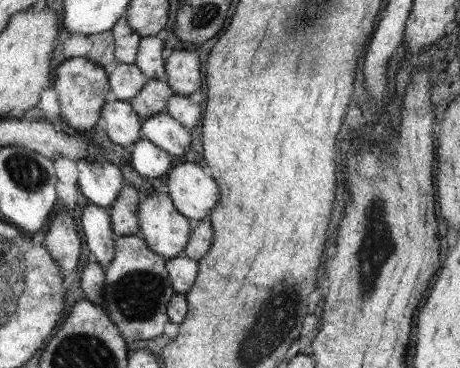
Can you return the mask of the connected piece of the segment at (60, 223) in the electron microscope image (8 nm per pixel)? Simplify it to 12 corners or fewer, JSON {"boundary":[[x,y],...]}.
{"boundary":[[69,210],[53,217],[42,243],[63,276],[81,257]]}

